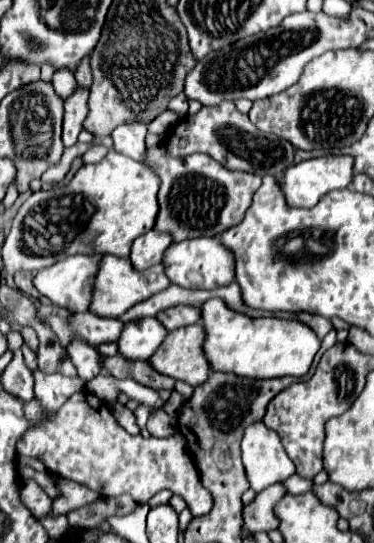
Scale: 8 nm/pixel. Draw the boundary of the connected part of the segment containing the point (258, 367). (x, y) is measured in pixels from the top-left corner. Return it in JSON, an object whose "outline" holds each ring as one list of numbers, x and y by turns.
{"outline":[[207,300,201,306,201,322,205,328,203,352,213,372,235,374,243,378,301,378,309,372,319,350,319,340,309,326,285,318,249,318,225,308,223,300]]}

